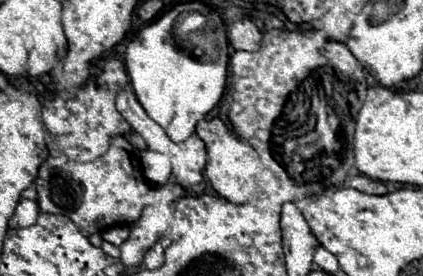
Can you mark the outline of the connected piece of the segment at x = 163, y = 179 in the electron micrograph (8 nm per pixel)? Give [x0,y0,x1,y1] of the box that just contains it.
[142,152,172,186]

